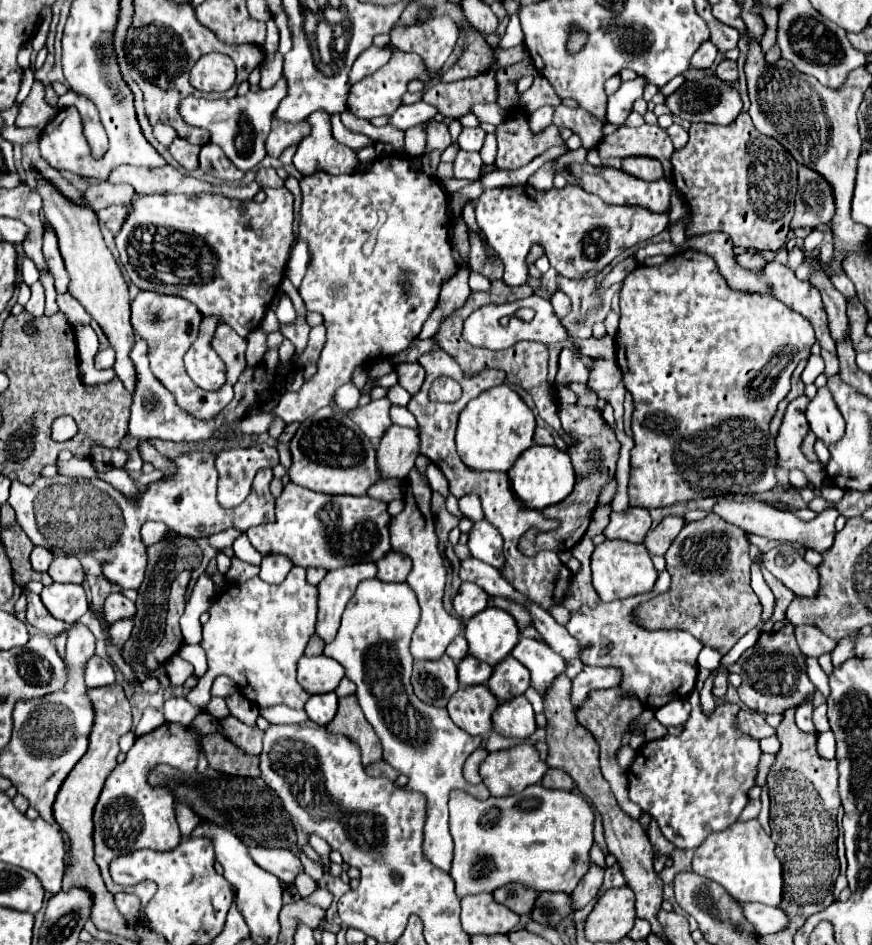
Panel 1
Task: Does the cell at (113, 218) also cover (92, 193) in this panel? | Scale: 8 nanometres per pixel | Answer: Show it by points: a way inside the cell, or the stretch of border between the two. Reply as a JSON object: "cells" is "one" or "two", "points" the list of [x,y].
{"cells":"two","points":[[96,213],[98,213],[100,210],[103,210],[104,208],[108,208],[108,206],[113,205],[129,206],[130,208]]}

